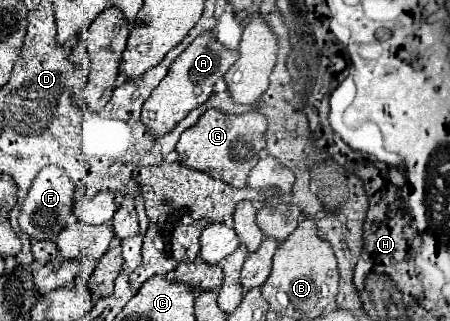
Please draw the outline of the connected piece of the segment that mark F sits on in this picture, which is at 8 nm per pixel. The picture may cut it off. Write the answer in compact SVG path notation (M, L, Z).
M58 165L44 167L36 175L36 179L34 179L26 199L24 199L24 205L22 205L22 211L20 211L20 219L18 219L22 231L28 233L28 237L32 241L56 239L58 233L62 231L62 227L66 227L66 221L68 221L68 217L74 211L74 193L76 193L76 187L68 179L64 167L58 167Z

